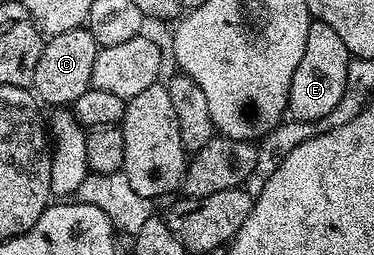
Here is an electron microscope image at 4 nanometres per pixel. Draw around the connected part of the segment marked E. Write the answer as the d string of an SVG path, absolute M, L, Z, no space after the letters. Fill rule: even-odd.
M310 22L307 29L307 49L303 49L303 58L299 61L299 69L295 69L295 77L291 77L291 93L289 94L288 114L298 123L317 124L343 97L343 89L347 85L347 65L351 56L347 45L331 29L331 25Z

